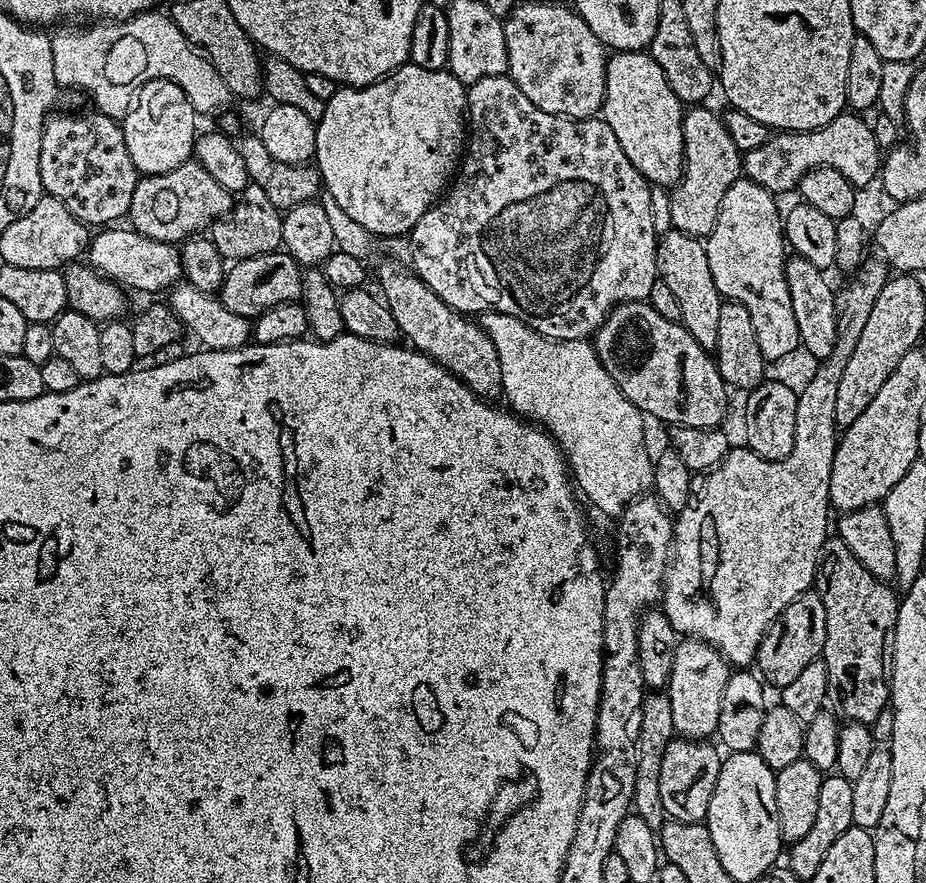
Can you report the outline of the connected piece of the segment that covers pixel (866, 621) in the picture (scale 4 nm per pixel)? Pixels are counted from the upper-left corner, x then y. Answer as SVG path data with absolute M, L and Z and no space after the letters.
M829 538L822 546L814 588L822 598L822 606L826 606L826 642L822 659L828 671L827 707L841 721L870 726L890 704L890 673L898 596L892 593L891 583L874 578L874 574L870 574L870 570L866 570L866 566L854 558L846 542L838 538Z

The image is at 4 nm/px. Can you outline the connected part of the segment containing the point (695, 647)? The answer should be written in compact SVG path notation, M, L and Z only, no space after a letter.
M681 639L677 643L674 650L674 666L670 666L666 695L670 698L670 714L674 714L674 726L681 737L703 740L715 733L718 726L718 710L722 710L722 698L726 694L729 675L728 661L707 639Z

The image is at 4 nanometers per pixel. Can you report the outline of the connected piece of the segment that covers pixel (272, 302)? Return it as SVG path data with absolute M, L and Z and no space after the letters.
M277 250L270 254L258 254L258 258L235 261L225 271L218 299L222 306L226 306L226 310L231 310L233 314L255 318L274 306L299 301L303 292L302 265L289 252Z

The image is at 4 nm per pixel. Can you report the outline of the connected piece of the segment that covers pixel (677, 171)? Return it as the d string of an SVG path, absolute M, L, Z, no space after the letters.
M613 51L606 60L606 90L602 118L614 130L626 158L648 183L665 190L680 181L684 173L684 143L682 142L682 122L685 105L670 90L666 74L658 67L658 62L647 51Z

